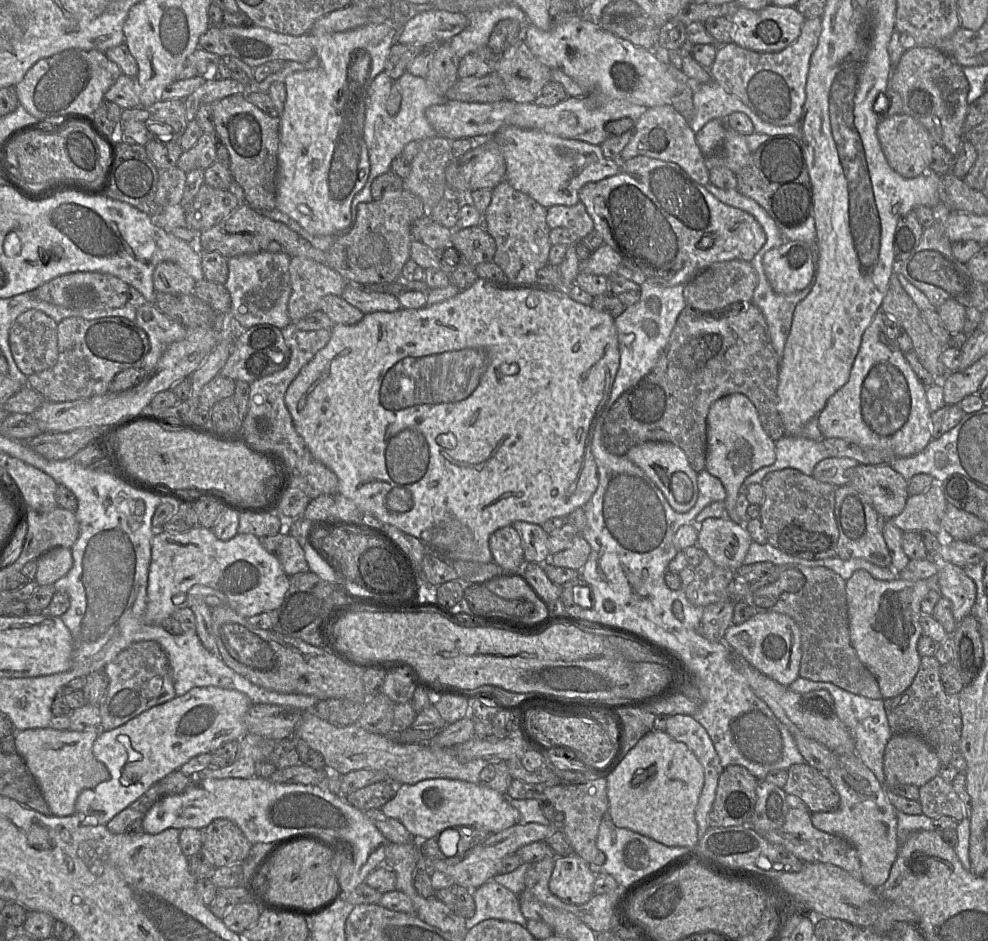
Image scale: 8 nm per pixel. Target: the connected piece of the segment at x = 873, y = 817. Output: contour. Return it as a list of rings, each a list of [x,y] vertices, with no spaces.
[[[857,753],[837,755],[837,764],[828,772],[828,779],[839,794],[839,806],[835,811],[812,813],[811,822],[818,830],[840,836],[852,844],[859,856],[862,880],[870,887],[880,888],[889,877],[900,847],[897,835],[896,809],[889,801],[884,786],[880,784]]]

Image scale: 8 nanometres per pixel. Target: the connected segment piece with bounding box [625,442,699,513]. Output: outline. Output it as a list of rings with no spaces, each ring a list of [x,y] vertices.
[[[646,442],[631,447],[625,456],[655,483],[676,512],[685,513],[695,505],[699,494],[698,473],[692,469],[681,448],[666,442]]]

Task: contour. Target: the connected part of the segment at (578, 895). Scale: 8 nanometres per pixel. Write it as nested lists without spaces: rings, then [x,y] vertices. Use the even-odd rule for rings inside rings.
[[[579,855],[557,856],[549,880],[549,890],[568,904],[584,904],[594,895],[596,874]]]

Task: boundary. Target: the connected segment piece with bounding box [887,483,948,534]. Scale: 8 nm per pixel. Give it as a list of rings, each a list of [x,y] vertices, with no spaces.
[[[934,483],[923,493],[909,496],[902,512],[887,520],[892,520],[895,526],[903,532],[927,530],[932,533],[941,534],[941,520],[945,514],[947,503],[940,483]]]

